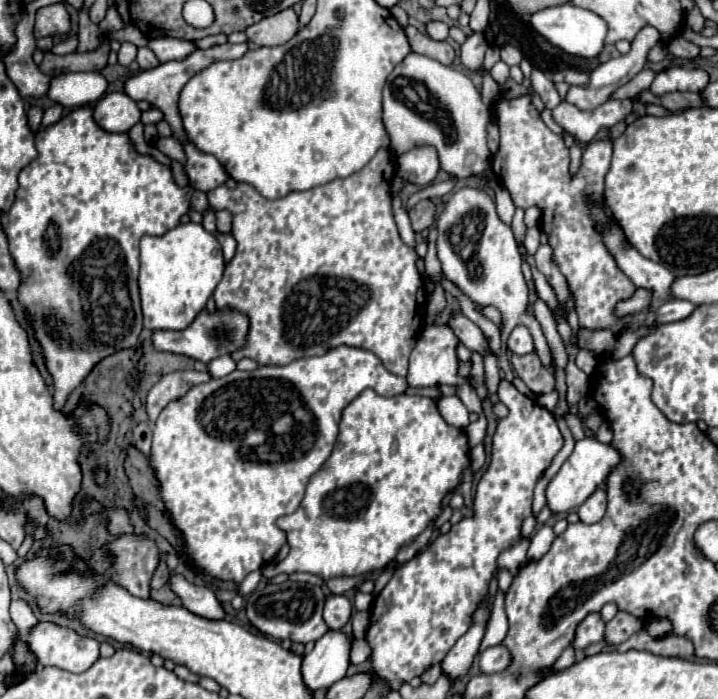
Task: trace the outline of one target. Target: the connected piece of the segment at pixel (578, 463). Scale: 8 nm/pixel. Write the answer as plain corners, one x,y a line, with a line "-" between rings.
584,437
582,441
576,441
572,455
564,461
560,471
548,483
548,489
546,489
548,507
554,513
564,513
580,507
620,463
622,463
622,453
608,443
600,443
596,437

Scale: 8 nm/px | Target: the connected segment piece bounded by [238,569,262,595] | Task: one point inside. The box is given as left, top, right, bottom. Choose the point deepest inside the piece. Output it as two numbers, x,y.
249,584

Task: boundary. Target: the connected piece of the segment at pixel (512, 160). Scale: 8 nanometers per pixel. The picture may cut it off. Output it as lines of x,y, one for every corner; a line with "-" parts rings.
528,95
514,99
498,97
492,105
496,123
500,129
500,149
492,159
492,171
498,175
502,185
510,191
510,197
516,207
540,207
542,209
542,229
548,233
548,243
554,249
554,261
570,283
570,289
576,297
576,311
580,317
580,327
590,329
612,329
618,333
630,317
614,317
614,301
630,297
634,293
634,283
618,269
616,261
606,253
600,233
592,227
594,223
604,221
600,207
588,209
586,195
602,199
604,175
610,169
612,159
612,139
616,139
626,123
618,123
610,129
610,141
598,141
584,149
582,169
576,177
570,177
568,149
564,139
546,129
540,113
532,105

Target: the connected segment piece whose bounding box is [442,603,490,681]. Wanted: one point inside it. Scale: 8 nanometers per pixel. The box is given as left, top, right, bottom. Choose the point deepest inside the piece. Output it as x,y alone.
457,663

